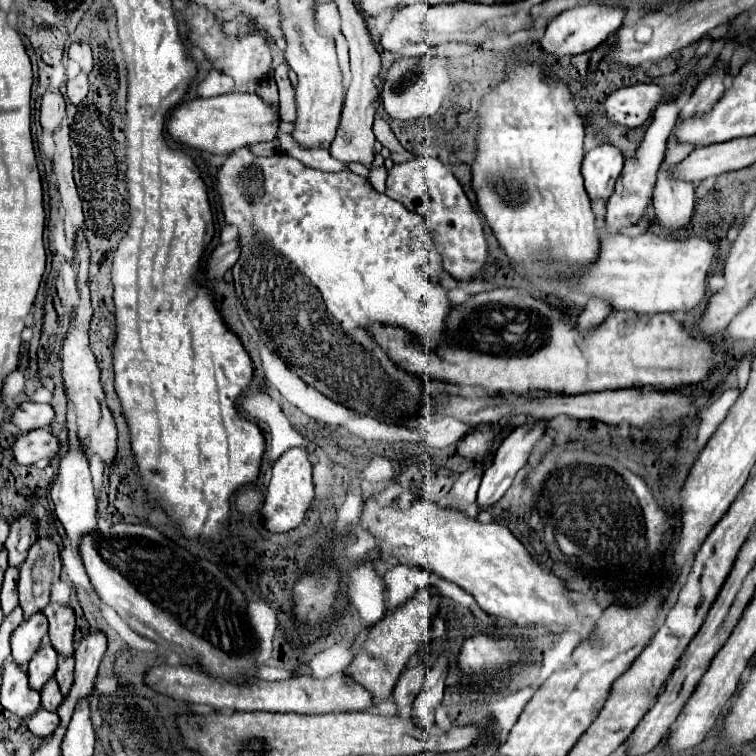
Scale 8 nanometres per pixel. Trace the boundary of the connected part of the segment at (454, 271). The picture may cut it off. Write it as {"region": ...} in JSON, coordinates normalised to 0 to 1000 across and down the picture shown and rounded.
{"region":[[[549,206],[541,214],[520,217],[512,228],[512,251],[517,265],[530,267],[538,278],[554,280],[575,312],[575,328],[586,341],[586,354],[604,370],[626,368],[644,344],[644,320],[634,283],[618,265],[597,222],[575,206]]]}

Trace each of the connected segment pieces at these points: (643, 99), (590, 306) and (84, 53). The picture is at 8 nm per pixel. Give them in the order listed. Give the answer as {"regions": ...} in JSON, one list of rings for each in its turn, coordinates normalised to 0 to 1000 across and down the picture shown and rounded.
{"regions":[[[[840,111],[813,119],[800,132],[800,151],[813,164],[843,169],[856,156],[861,156],[866,140],[877,132],[877,116],[872,116],[869,111]]],[[[779,394],[774,410],[763,418],[763,429],[766,429],[766,434],[790,431],[803,421],[806,413],[808,413],[808,405],[803,399],[798,399],[792,394]]],[[[94,56],[91,77],[104,82],[104,87],[112,87],[112,95],[120,95],[123,74],[120,74],[120,63],[112,56]]]]}

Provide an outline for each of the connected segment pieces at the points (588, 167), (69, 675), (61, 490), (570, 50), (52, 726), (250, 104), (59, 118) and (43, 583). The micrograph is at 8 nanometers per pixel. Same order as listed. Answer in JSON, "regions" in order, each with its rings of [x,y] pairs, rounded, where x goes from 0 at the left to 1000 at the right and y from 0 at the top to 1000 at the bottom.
{"regions":[[[[795,190],[779,198],[771,209],[769,230],[774,235],[774,251],[782,262],[806,262],[824,225],[824,204],[808,190]]],[[[97,870],[78,873],[78,884],[73,889],[73,899],[75,899],[83,921],[89,921],[91,913],[94,913],[94,907],[97,907],[97,881],[99,881]]],[[[89,524],[89,566],[91,566],[91,582],[89,582],[89,598],[86,603],[81,606],[78,611],[78,624],[75,624],[75,632],[73,638],[67,640],[67,661],[70,661],[70,675],[73,675],[73,683],[78,685],[78,690],[83,693],[99,730],[102,730],[102,720],[107,714],[110,706],[120,704],[128,698],[128,690],[126,690],[126,680],[128,680],[128,659],[126,659],[126,651],[123,651],[123,638],[120,638],[120,624],[118,624],[118,616],[115,616],[115,606],[112,606],[112,598],[107,593],[107,585],[104,579],[99,577],[99,563],[97,563],[97,537],[94,537],[94,529]]],[[[779,3],[771,8],[753,11],[742,16],[734,26],[726,29],[724,42],[716,53],[718,66],[734,71],[734,74],[747,74],[747,71],[771,71],[776,66],[790,63],[795,56],[803,53],[806,45],[821,37],[821,29],[827,24],[827,11],[813,11],[813,8],[795,8],[790,3]]],[[[52,937],[52,942],[46,942],[46,947],[41,947],[36,952],[36,960],[46,974],[65,976],[65,974],[70,974],[70,968],[78,960],[78,947],[73,942],[62,942],[62,939]]],[[[311,122],[239,135],[226,146],[221,161],[221,175],[231,188],[276,204],[306,204],[329,190],[364,185],[366,172],[369,161],[351,132],[345,132],[340,124]]],[[[62,122],[54,132],[54,169],[57,175],[73,175],[86,156],[86,130],[81,122]]],[[[52,712],[41,725],[38,735],[25,751],[25,802],[33,820],[65,799],[67,775],[78,767],[81,741],[78,725],[65,712]]]]}

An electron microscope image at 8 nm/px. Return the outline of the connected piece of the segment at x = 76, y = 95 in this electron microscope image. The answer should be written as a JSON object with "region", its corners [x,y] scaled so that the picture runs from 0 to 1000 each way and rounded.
{"region":[[[104,98],[97,106],[89,106],[89,130],[94,138],[107,138],[115,127],[118,119],[118,108],[115,108],[115,98]]]}

